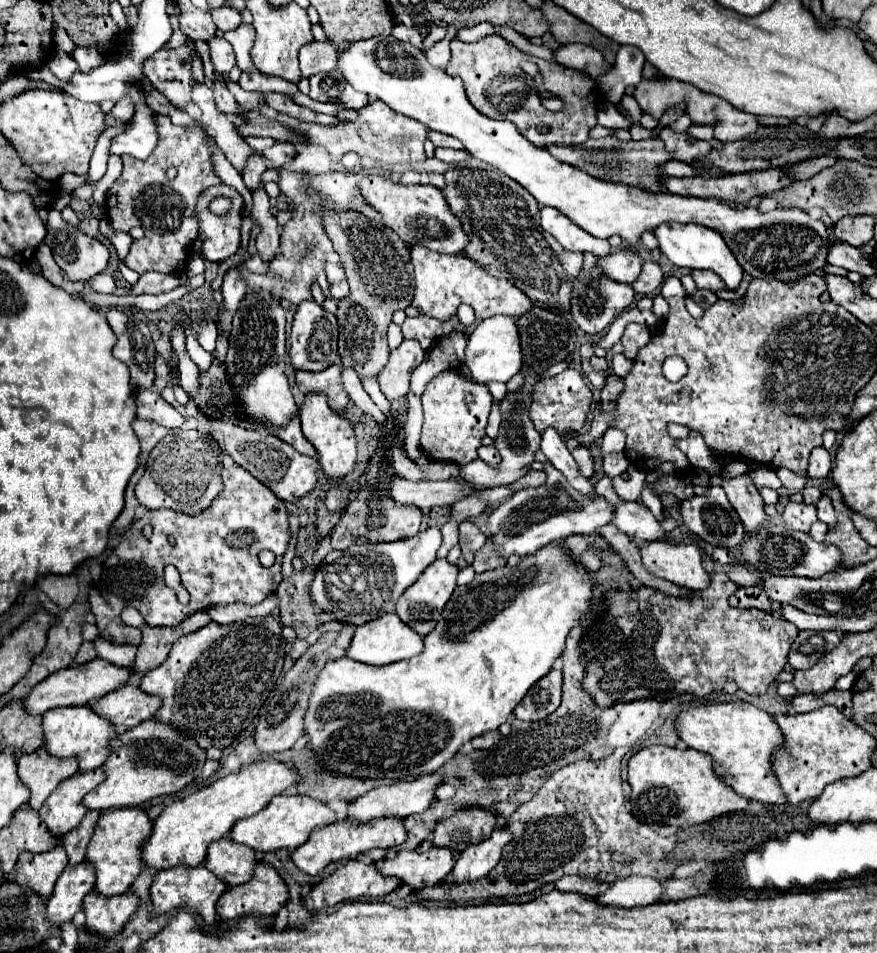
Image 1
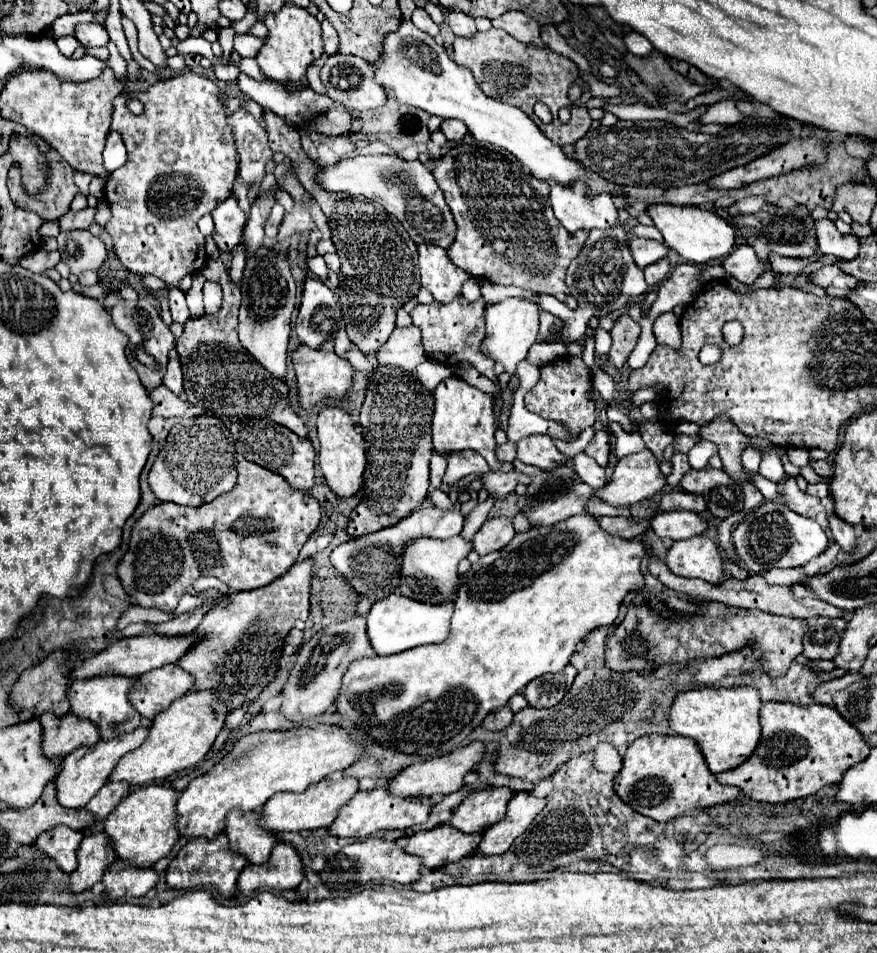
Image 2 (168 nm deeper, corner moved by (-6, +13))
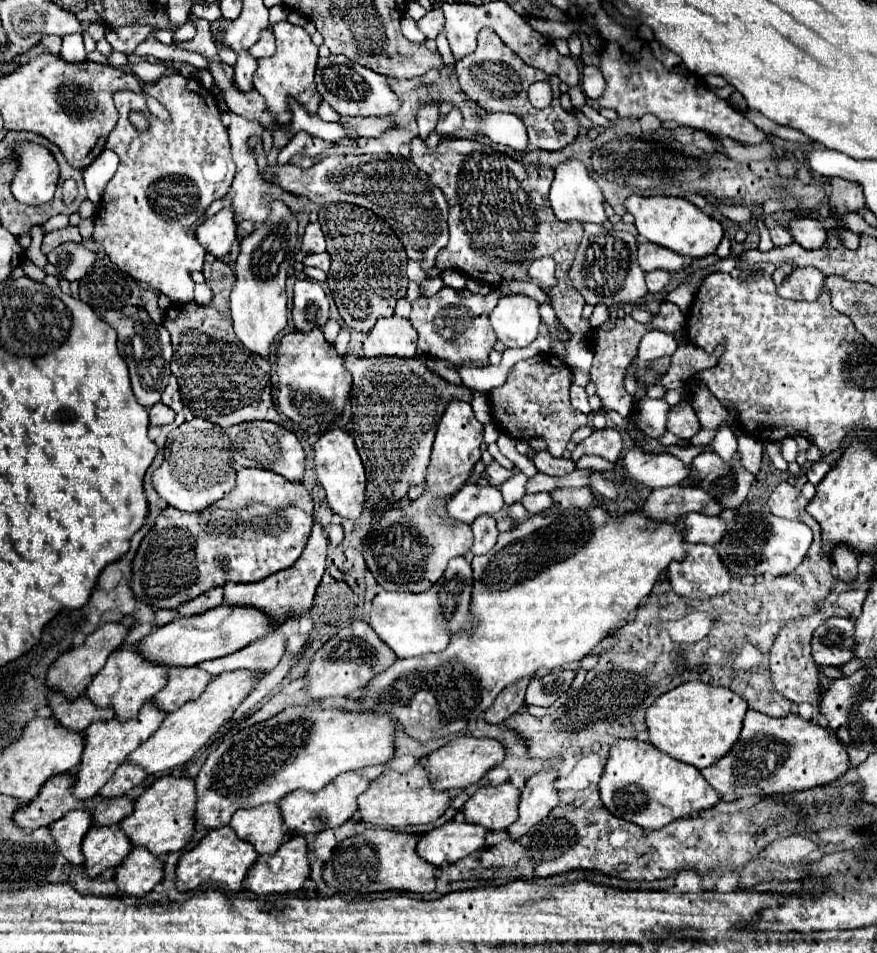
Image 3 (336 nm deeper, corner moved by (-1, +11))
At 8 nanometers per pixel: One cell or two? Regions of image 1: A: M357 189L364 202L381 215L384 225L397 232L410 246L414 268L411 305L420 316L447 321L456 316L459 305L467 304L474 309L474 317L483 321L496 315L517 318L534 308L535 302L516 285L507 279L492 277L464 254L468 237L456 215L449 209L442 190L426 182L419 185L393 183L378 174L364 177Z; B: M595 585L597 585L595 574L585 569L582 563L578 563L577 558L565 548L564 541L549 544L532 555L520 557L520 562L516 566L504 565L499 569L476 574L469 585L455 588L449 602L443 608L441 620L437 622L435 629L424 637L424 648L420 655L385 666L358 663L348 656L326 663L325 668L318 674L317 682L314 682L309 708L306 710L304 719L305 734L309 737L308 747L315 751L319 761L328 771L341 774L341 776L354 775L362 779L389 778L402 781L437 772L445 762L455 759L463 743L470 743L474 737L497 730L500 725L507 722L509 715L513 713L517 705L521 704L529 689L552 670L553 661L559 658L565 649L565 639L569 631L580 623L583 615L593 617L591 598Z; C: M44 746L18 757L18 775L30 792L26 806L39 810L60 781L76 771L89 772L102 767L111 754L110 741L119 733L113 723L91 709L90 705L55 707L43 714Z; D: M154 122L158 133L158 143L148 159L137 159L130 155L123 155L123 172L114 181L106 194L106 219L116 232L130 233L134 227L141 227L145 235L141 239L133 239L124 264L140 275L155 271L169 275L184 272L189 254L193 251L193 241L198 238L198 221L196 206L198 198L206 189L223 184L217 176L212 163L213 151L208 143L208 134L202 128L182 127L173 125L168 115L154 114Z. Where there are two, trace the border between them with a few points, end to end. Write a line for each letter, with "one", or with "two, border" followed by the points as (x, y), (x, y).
A: two, border (410, 246), (421, 244), (438, 252), (463, 254)
B: one
C: two, border (44, 745), (46, 750), (55, 756), (72, 756), (77, 761), (78, 769)
D: one

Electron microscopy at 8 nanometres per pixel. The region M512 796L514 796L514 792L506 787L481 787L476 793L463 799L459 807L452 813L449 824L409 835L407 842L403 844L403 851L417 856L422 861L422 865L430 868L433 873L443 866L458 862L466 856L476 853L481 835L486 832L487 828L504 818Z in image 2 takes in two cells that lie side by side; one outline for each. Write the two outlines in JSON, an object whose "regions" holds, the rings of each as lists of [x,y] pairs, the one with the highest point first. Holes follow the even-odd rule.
{"regions":[[[[481,787],[463,799],[450,817],[449,824],[464,834],[483,835],[487,828],[503,819],[514,796],[506,787]]],[[[450,824],[409,835],[403,851],[417,856],[433,873],[443,866],[476,853],[481,835],[464,834]]]]}

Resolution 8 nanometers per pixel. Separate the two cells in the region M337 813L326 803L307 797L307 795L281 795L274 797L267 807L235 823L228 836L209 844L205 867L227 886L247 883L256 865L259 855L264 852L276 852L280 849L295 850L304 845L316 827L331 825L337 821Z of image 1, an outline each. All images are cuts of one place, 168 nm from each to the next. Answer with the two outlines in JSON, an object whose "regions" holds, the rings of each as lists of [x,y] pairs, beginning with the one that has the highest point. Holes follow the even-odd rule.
{"regions":[[[[281,795],[274,797],[267,807],[255,815],[237,821],[228,836],[233,842],[247,845],[258,854],[280,849],[292,851],[304,845],[316,827],[331,825],[337,820],[337,813],[322,801],[307,795]]],[[[225,836],[209,844],[204,864],[216,877],[231,887],[247,883],[258,862],[259,855],[256,851]]]]}

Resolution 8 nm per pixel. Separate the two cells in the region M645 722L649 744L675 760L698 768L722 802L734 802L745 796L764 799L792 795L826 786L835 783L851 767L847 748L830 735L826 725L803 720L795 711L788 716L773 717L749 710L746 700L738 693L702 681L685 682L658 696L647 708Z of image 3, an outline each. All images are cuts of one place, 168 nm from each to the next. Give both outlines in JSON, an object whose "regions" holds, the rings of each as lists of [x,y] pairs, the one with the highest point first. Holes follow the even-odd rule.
{"regions":[[[[702,681],[685,682],[658,696],[647,708],[648,742],[663,754],[701,771],[729,753],[738,740],[747,710],[746,700],[728,688]]],[[[747,710],[738,740],[734,746],[731,746],[729,753],[723,755],[714,764],[703,768],[701,774],[716,790],[722,802],[734,802],[745,796],[758,796],[764,799],[776,795],[792,795],[794,792],[803,792],[835,783],[836,779],[851,767],[846,749],[842,741],[830,735],[826,725],[803,720],[795,711],[788,716],[773,717],[755,710]]]]}

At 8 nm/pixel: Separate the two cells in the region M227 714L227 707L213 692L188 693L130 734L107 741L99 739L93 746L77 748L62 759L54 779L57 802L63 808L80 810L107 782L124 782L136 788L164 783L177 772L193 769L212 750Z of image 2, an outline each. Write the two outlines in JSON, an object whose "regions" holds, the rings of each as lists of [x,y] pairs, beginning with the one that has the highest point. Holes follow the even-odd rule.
{"regions":[[[[201,691],[181,696],[178,700],[173,701],[169,707],[155,715],[153,720],[146,722],[148,725],[147,738],[141,743],[141,746],[123,755],[108,777],[108,782],[124,782],[129,784],[130,788],[136,788],[152,785],[152,783],[164,783],[167,778],[177,774],[177,772],[193,769],[212,750],[211,746],[213,746],[215,738],[223,729],[227,714],[227,707],[220,703],[213,692]]],[[[143,723],[140,728],[130,732],[130,734],[123,734],[123,736],[107,741],[99,739],[93,746],[77,748],[77,750],[70,752],[66,758],[62,759],[58,776],[54,779],[57,802],[63,808],[84,809],[91,798],[94,798],[97,792],[108,782],[108,777],[123,755],[141,746],[147,735],[148,725]]]]}

